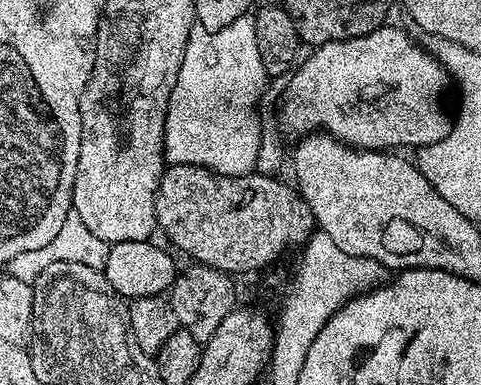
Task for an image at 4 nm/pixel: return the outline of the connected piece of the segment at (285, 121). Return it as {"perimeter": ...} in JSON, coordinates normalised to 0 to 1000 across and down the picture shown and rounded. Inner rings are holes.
{"perimeter":[[[802,62],[763,94],[682,109],[644,140],[651,143],[599,200],[580,265],[582,325],[615,353],[674,343],[746,390],[807,392],[834,384],[825,379],[894,379],[933,348],[938,306],[925,299],[925,265],[917,257],[925,221],[938,213],[933,184],[881,117],[867,112],[865,119],[830,70]]]}

